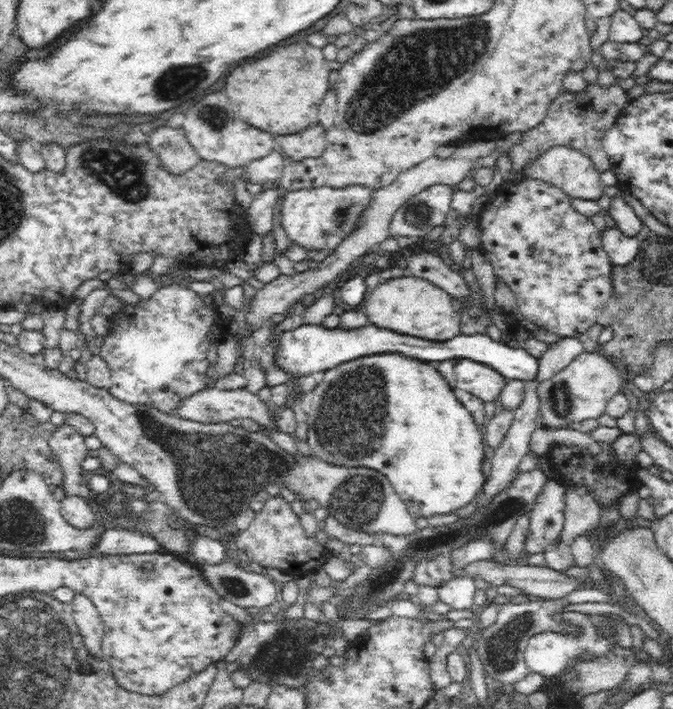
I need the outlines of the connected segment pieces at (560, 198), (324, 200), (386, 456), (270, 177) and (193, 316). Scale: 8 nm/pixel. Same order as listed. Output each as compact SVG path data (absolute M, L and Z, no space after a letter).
M524 181L520 184L512 184L510 186L510 194L505 202L505 208L499 209L498 212L488 210L484 216L480 218L479 228L482 232L480 249L489 258L494 273L502 277L502 280L510 285L512 292L516 295L518 317L525 317L530 322L546 328L552 334L557 334L559 337L578 338L582 334L586 334L594 324L596 318L607 312L606 304L610 300L613 292L612 272L613 265L602 246L600 233L598 228L589 220L589 217L578 214L577 211L570 206L571 199L561 194L559 190L544 184L543 182Z
M360 186L310 188L288 192L280 210L280 226L288 240L306 248L334 250L353 229L356 219L370 200L371 191Z
M378 354L378 356L366 356L360 359L354 359L327 369L319 376L318 386L312 390L312 401L307 413L308 431L306 434L306 443L310 450L315 452L316 456L331 462L332 464L344 467L365 466L380 471L384 476L390 479L394 490L404 501L404 507L408 513L417 520L430 520L434 516L446 516L448 519L455 519L455 514L460 510L472 506L483 486L487 481L488 460L486 460L486 445L483 437L483 427L479 426L472 418L469 410L457 399L456 393L452 390L445 380L437 373L433 364L420 362L419 360L410 360L396 354Z
M278 150L272 151L261 160L254 160L242 170L242 182L244 184L258 184L262 190L278 187L281 180L285 160Z
M178 280L162 285L150 298L138 302L122 301L120 310L110 316L110 322L111 329L99 352L99 357L105 360L111 371L108 393L120 402L132 406L144 404L170 415L177 414L186 400L209 388L208 354L231 336L228 331L231 319L224 317L219 307L209 302L208 295L198 294Z

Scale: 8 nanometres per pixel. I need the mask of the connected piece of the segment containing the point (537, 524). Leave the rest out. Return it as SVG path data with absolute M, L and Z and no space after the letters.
M550 479L546 484L545 496L538 502L530 518L530 530L524 540L524 553L533 559L535 554L546 555L552 546L561 544L564 535L566 501L564 482Z

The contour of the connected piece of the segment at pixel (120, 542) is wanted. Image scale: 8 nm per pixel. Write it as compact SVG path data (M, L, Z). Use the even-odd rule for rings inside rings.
M116 528L105 535L99 554L153 554L161 550L161 545L152 536L138 530Z

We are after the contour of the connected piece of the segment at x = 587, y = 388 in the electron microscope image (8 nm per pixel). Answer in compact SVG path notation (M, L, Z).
M584 351L564 370L535 384L538 424L546 430L564 430L572 424L604 416L608 402L620 393L624 380L623 373L602 353Z

